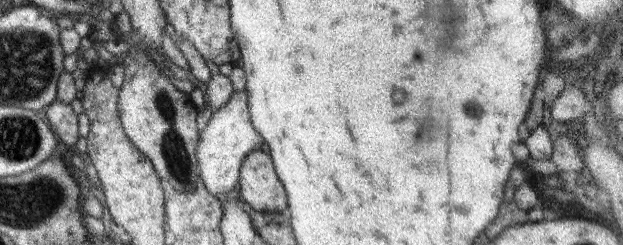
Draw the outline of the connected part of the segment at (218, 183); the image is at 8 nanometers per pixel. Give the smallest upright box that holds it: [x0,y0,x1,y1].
[195,91,262,196]

